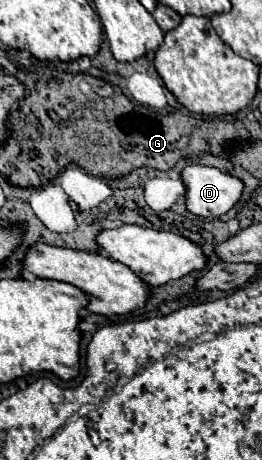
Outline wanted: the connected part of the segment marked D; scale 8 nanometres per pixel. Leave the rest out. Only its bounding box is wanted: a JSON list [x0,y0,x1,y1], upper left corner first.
[181,165,245,217]

